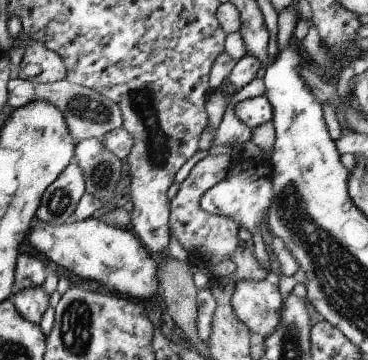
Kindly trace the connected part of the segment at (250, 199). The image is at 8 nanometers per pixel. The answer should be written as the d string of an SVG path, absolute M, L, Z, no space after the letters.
M243 156L235 157L235 164L232 164L227 176L209 190L206 190L200 198L200 206L203 210L214 215L227 215L231 217L239 227L248 228L252 234L253 254L260 264L270 273L270 254L262 237L263 218L270 207L274 190L272 185L272 169L269 163L257 162Z

